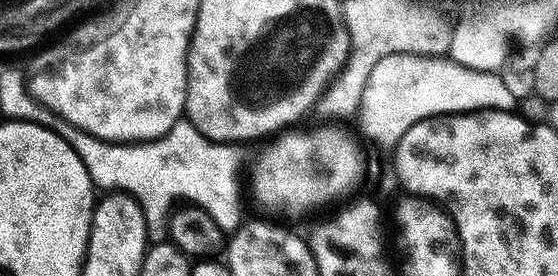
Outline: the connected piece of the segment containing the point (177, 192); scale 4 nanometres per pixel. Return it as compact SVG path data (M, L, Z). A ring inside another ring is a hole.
M181 121L157 139L134 143L108 142L106 145L106 186L103 190L108 193L123 191L125 195L133 195L139 201L144 214L149 217L160 214L163 216L177 201L195 205L206 213L210 213L210 217L214 217L216 224L225 233L231 233L237 231L246 219L244 203L240 200L240 166L244 163L244 155L240 151L243 150L239 146L230 143L215 143L214 140L198 133L198 129L194 129L192 123Z

